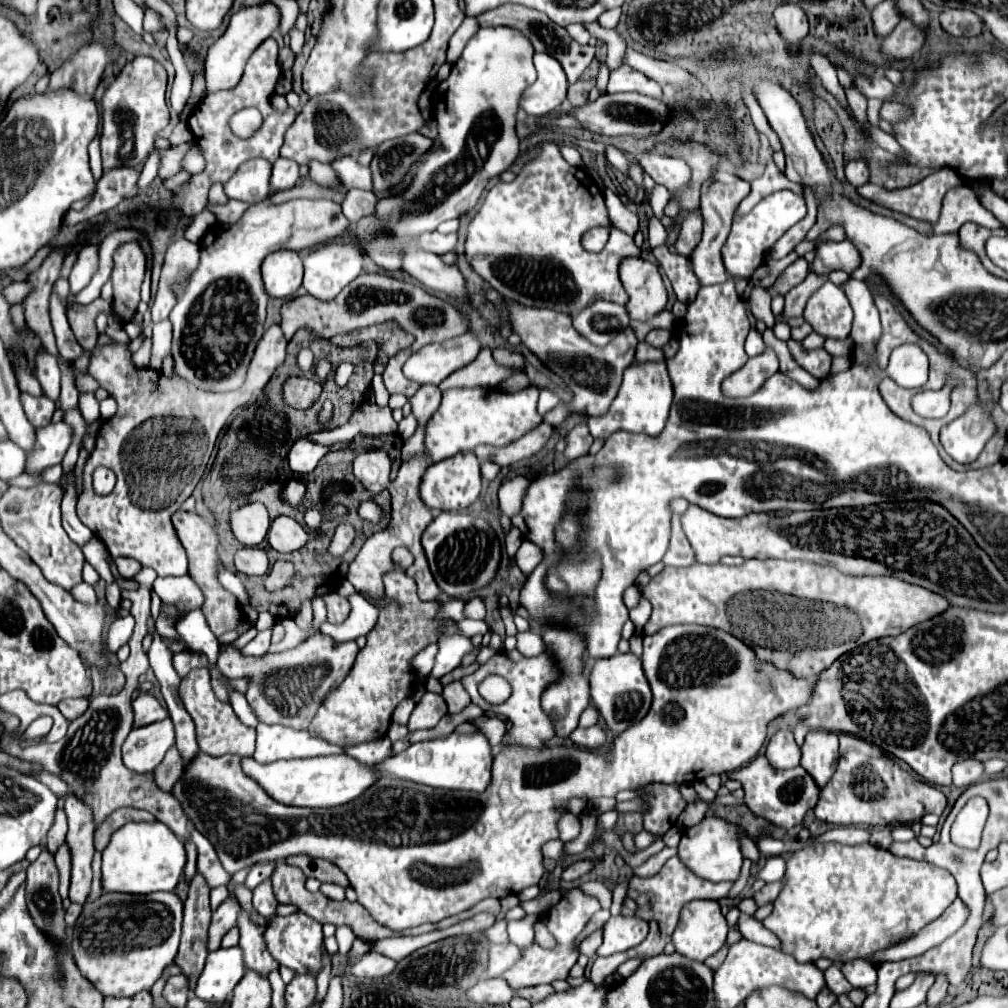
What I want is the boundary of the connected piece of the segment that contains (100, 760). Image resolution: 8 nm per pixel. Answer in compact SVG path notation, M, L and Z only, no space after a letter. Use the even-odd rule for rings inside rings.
M133 645L133 653L125 663L113 665L119 667L127 675L127 687L119 695L97 695L89 701L87 711L77 717L71 725L67 735L57 743L41 743L31 749L17 747L15 741L11 741L7 753L41 763L49 773L59 775L73 795L83 799L93 807L95 823L99 825L111 811L119 807L135 807L135 809L151 809L151 813L165 823L179 839L185 839L189 835L187 831L187 815L183 813L181 805L173 799L171 793L163 791L157 783L153 773L135 773L129 771L121 761L121 745L127 739L129 731L133 729L133 717L131 717L131 693L137 687L137 677L141 671L149 669L147 655L141 649L141 645Z

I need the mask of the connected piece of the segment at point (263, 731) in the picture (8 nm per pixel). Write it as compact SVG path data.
M261 723L257 725L256 733L256 750L253 757L261 757L261 761L345 753L339 745L331 745L321 737L309 735L309 731L295 731L285 725Z

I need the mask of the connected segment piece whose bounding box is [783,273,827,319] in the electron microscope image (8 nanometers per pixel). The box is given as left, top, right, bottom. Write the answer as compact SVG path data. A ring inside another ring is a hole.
M809 273L803 283L799 283L797 287L793 287L793 289L785 295L785 311L783 311L783 313L785 313L785 319L803 315L803 307L805 307L807 299L809 299L825 281L827 281L827 275Z

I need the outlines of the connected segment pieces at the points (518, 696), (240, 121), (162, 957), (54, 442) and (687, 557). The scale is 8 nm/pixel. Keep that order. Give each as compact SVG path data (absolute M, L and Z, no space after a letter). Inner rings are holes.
M501 651L501 653L495 653L485 665L481 665L471 677L463 679L465 689L469 689L471 701L475 705L479 705L483 711L495 711L497 715L503 715L513 723L513 729L507 731L507 745L503 745L503 747L511 747L511 743L519 743L519 747L545 747L547 741L551 737L555 737L549 717L539 707L541 687L549 687L549 683L553 683L559 677L559 669L555 667L555 661L549 653L537 655L537 657L523 657L519 651ZM489 675L501 675L511 685L511 697L501 705L491 705L491 703L483 701L483 697L477 691L479 683Z
M243 109L231 117L229 125L239 137L249 137L261 125L261 113L257 109Z
M103 893L95 903L85 903L71 937L71 953L81 975L103 995L103 997L133 997L143 989L151 989L161 977L163 969L173 963L183 921L183 901L175 893Z
M63 421L35 429L35 451L27 455L25 473L41 475L47 467L61 463L69 445L71 445L71 427L67 427Z
M673 514L671 519L671 536L669 549L663 557L665 565L673 565L673 567L685 567L685 565L693 565L693 551L689 547L687 537L683 535L680 515Z

